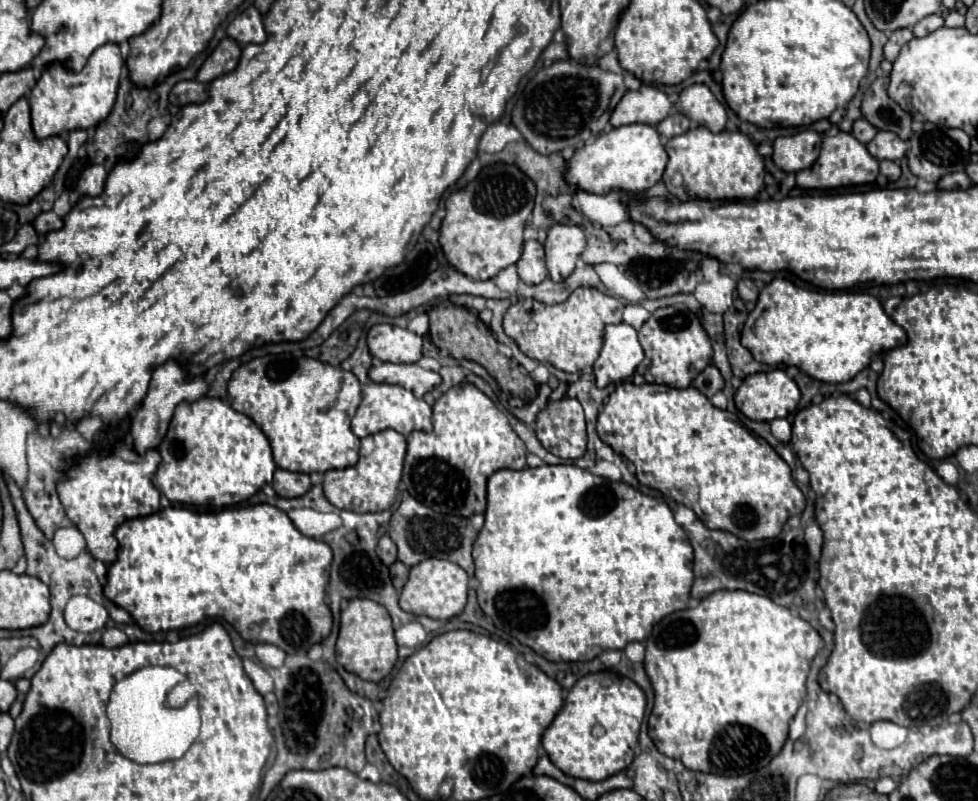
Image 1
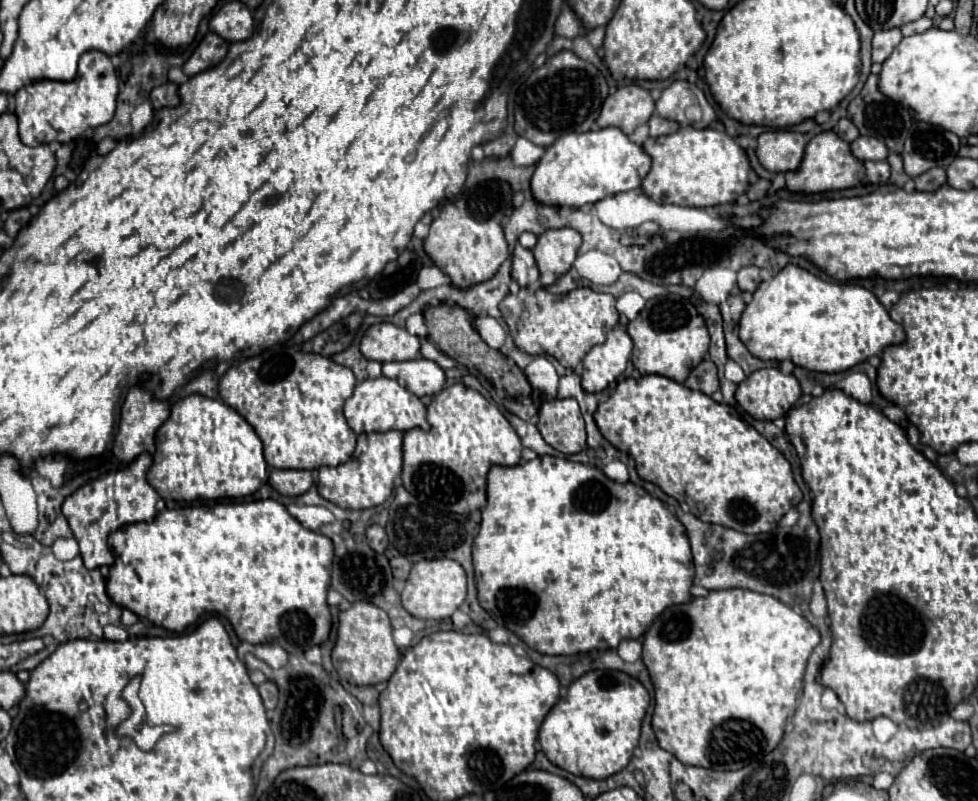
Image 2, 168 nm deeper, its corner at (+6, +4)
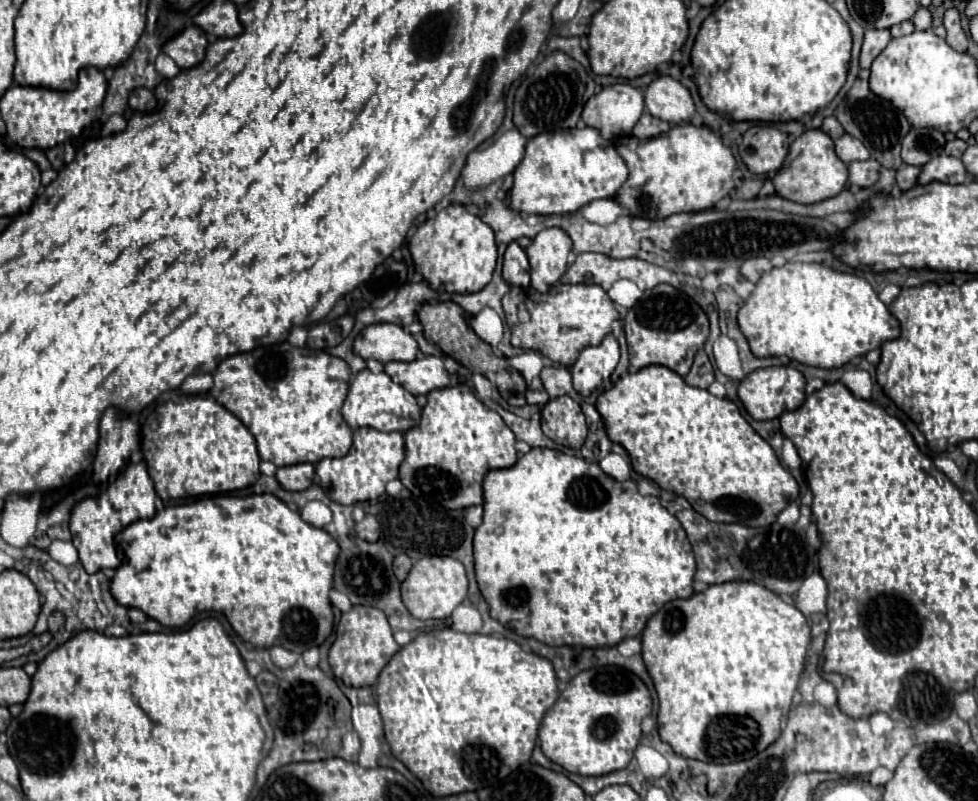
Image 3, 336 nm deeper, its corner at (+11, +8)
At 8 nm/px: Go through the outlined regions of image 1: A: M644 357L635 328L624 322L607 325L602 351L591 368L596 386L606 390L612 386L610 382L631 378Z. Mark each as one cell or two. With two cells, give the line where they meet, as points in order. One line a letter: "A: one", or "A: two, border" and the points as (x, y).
A: one

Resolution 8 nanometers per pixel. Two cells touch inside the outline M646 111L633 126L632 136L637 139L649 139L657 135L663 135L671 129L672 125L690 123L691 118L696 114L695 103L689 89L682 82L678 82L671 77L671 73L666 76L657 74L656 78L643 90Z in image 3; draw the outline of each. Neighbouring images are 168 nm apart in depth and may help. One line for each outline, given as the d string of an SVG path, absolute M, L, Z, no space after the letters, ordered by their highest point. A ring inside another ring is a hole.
M671 73L666 76L657 74L656 78L643 90L646 111L654 118L659 118L670 125L690 123L691 118L696 114L695 103L689 89L682 82L678 82L671 77Z
M644 111L637 124L633 126L632 136L637 137L637 139L649 139L667 133L671 127L672 125L669 123L654 118L648 111Z

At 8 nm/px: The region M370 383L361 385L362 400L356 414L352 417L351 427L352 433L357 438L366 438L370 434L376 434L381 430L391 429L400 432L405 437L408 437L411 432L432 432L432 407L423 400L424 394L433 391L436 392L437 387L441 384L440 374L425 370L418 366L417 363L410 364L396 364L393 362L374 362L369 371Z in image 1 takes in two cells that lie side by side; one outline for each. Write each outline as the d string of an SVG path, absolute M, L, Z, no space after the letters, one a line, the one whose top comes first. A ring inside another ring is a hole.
M374 362L369 371L369 377L372 382L402 386L413 392L416 398L421 399L427 392L436 392L441 384L440 374L425 370L417 363Z
M371 381L361 385L361 393L362 400L351 420L352 433L357 438L363 439L386 429L396 430L405 437L415 431L432 432L432 407L425 400L416 398L410 390L399 385Z

